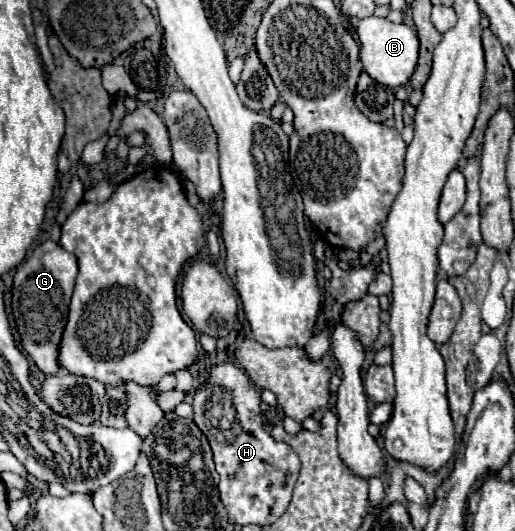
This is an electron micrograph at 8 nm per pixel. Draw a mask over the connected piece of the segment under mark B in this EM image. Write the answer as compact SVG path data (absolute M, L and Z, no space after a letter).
M368 16L358 20L356 34L360 40L360 62L368 76L382 86L398 88L404 86L416 70L418 58L418 38L416 32L406 24L392 24L386 18Z

